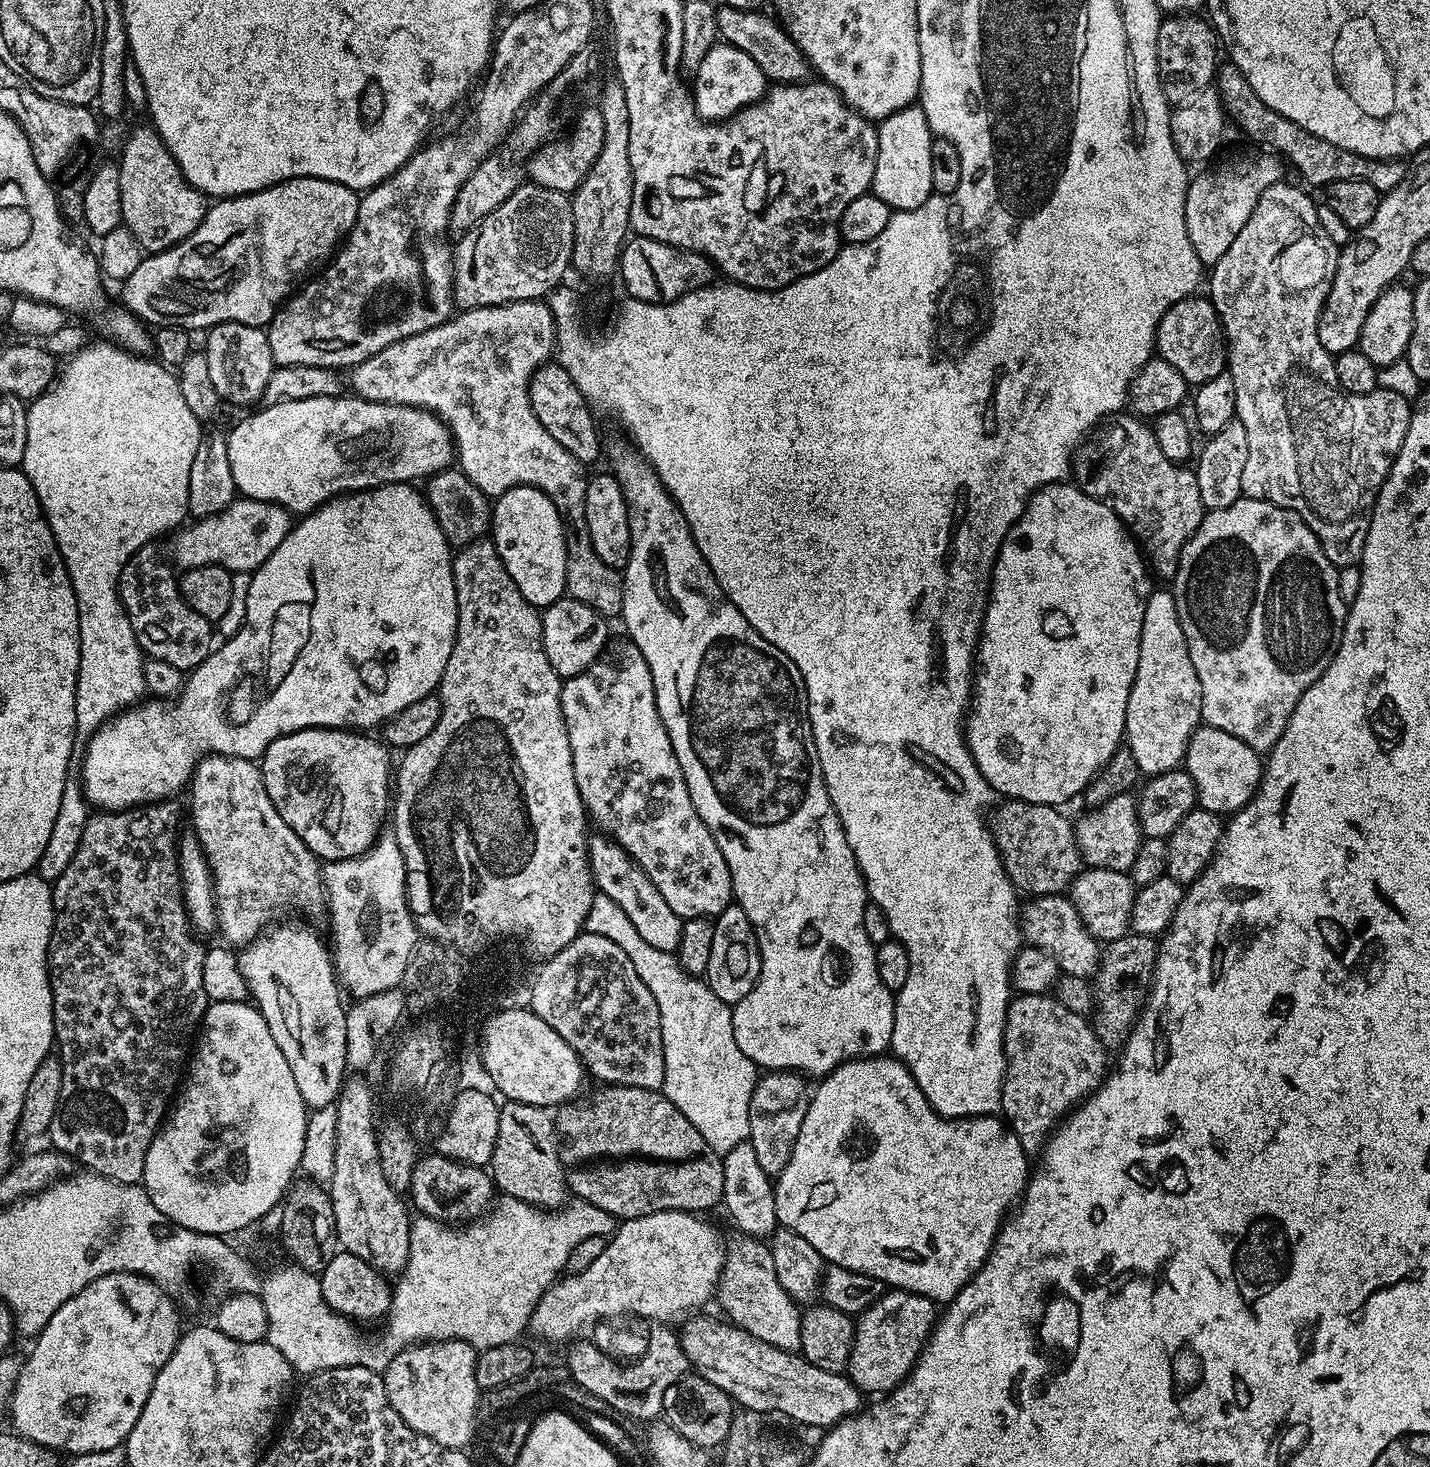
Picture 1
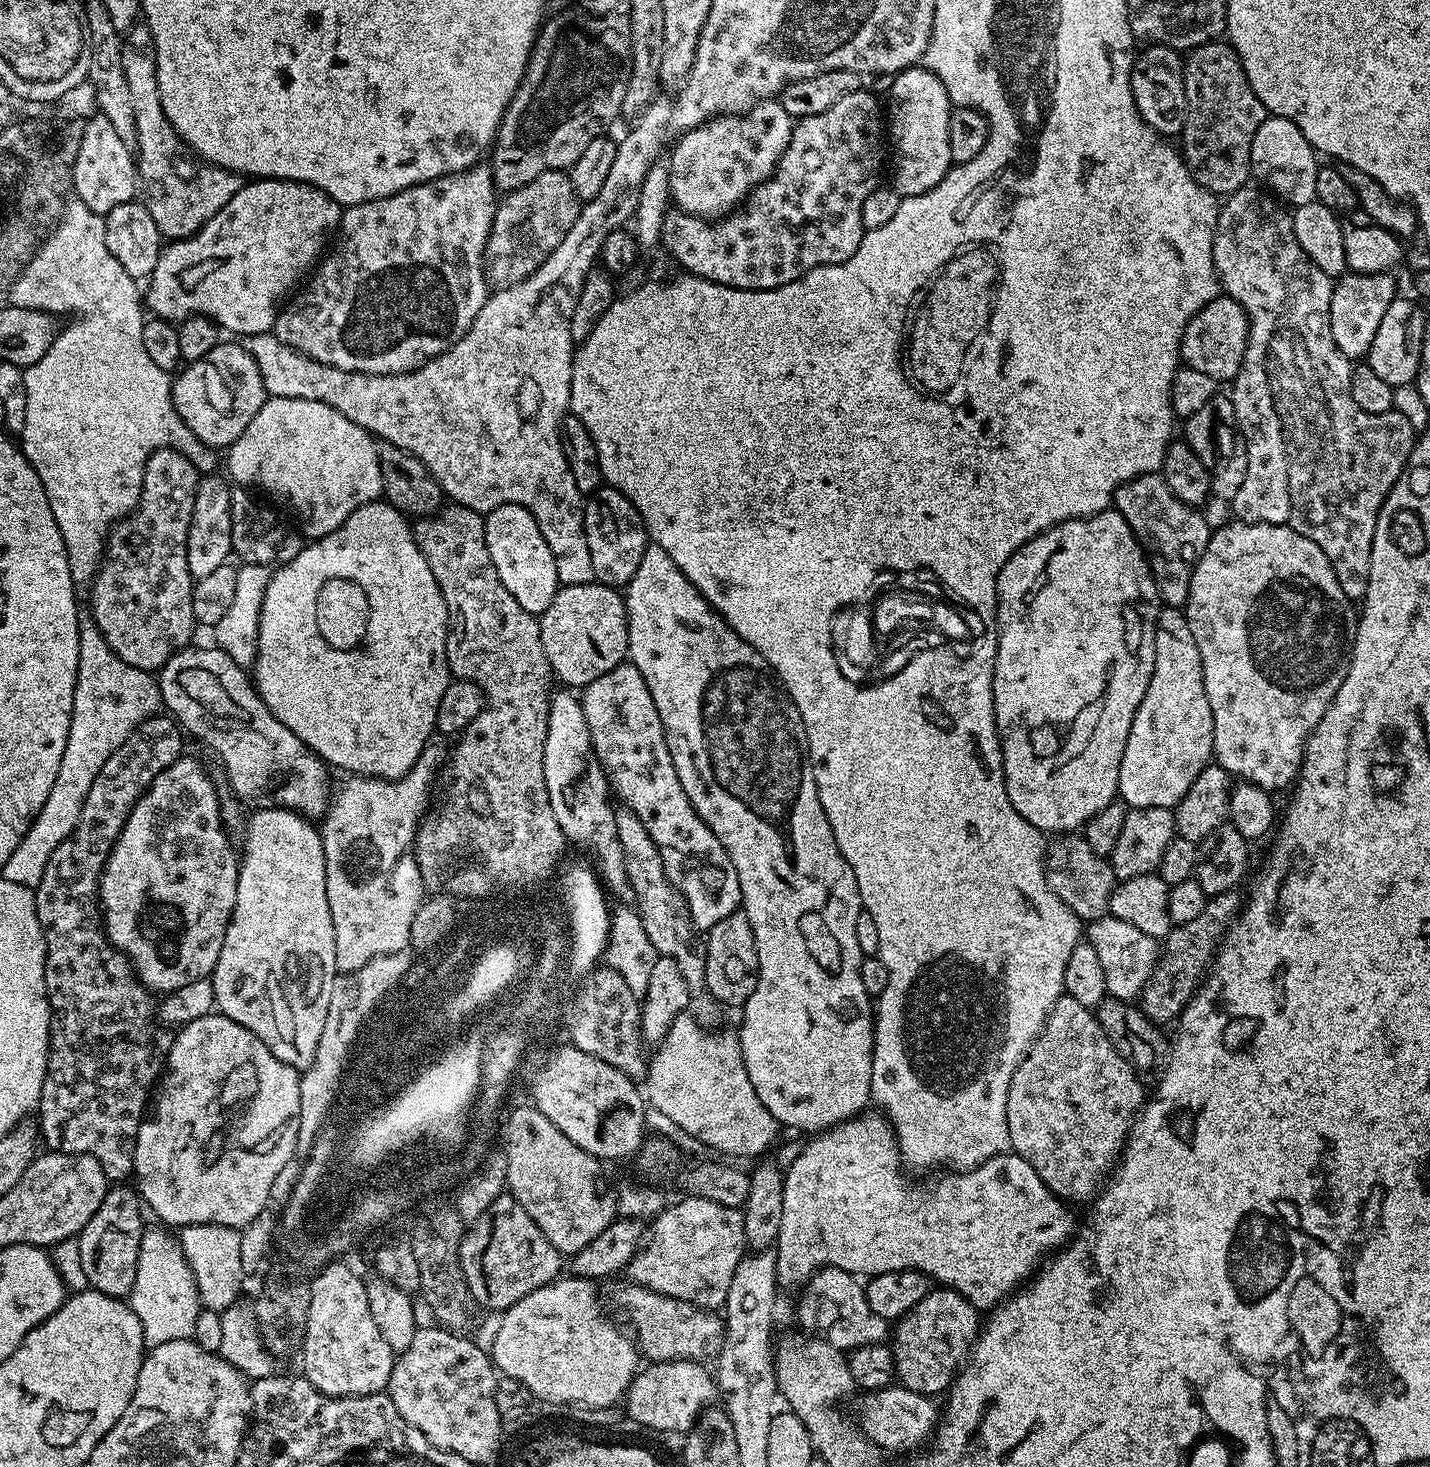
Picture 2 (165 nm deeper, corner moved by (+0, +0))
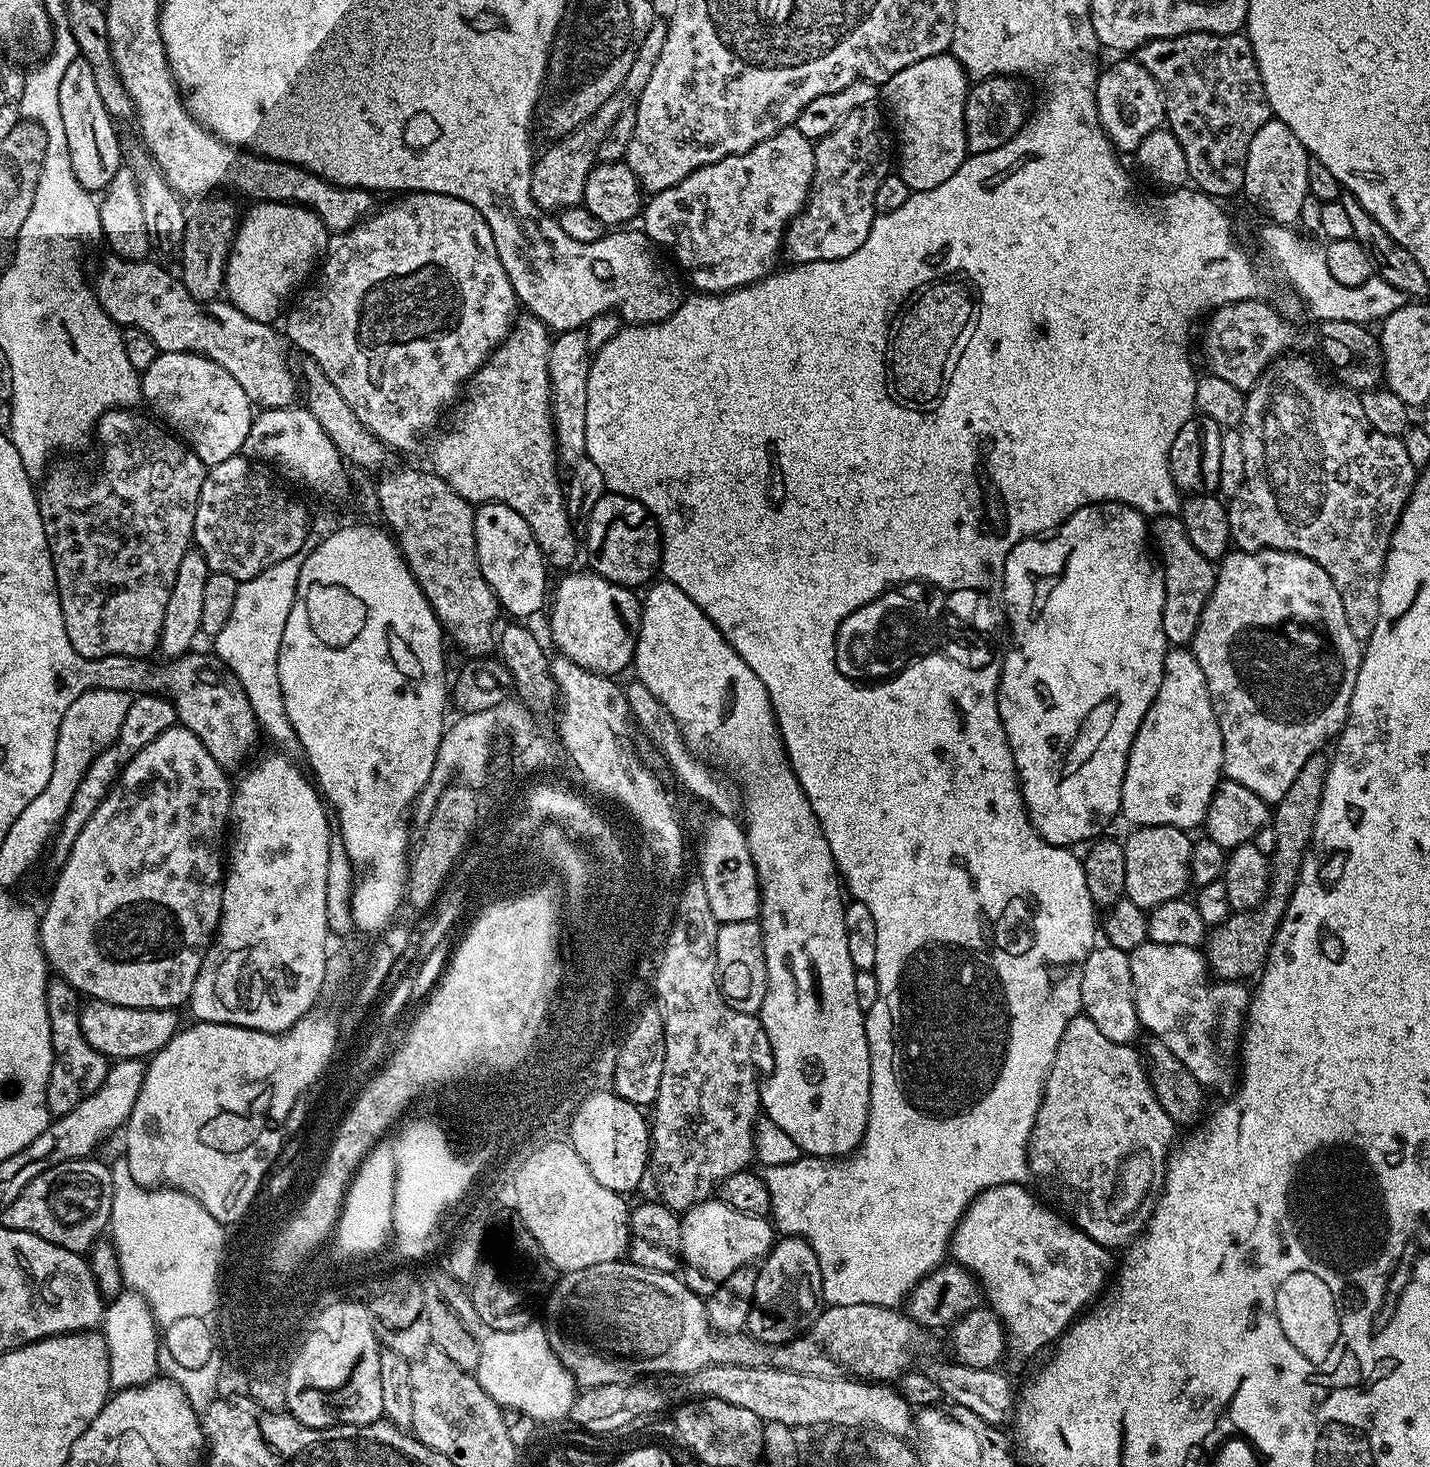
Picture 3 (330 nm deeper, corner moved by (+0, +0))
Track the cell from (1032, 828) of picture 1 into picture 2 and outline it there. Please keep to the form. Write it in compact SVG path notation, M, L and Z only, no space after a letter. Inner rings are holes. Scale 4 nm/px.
M1068 834L1063 838L1056 838L1053 844L1049 843L1044 857L1044 876L1048 879L1050 890L1070 906L1070 910L1082 922L1101 920L1109 915L1108 903L1110 894L1118 883L1111 863L1090 850L1083 835Z

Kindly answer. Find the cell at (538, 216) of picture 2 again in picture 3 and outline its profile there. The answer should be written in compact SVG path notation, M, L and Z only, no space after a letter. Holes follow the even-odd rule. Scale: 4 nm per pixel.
M660 18L653 19L650 30L646 30L646 38L640 40L638 54L626 73L623 90L602 102L602 106L598 106L598 110L594 110L594 114L589 120L582 122L582 126L552 142L541 156L539 153L538 159L533 163L530 178L532 197L539 208L549 214L559 214L566 208L583 205L586 178L592 167L598 163L598 146L602 146L606 134L610 134L610 126L618 122L623 112L629 111L630 101L639 100L642 90L646 90L646 82L650 82L650 74L654 74L654 62L658 62L658 54L662 54L662 45L666 42L667 33L667 23L663 19L660 21Z

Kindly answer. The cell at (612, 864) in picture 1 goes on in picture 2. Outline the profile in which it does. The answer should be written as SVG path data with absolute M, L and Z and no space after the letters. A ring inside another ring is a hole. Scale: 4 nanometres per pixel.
M572 690L560 691L564 692L553 691L548 702L544 743L544 773L546 794L550 794L550 810L554 810L554 818L558 818L558 826L565 841L569 845L577 844L592 859L600 884L609 893L612 891L620 902L628 902L634 895L628 882L622 844L618 838L617 809L612 808L608 778L596 760L590 726L586 726L586 714L582 714L579 695Z

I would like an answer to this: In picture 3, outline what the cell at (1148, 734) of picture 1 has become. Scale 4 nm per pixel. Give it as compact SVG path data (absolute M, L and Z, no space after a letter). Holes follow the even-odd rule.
M1173 647L1164 654L1162 686L1158 686L1158 694L1150 702L1128 752L1121 813L1132 826L1199 829L1223 771L1222 730L1218 730L1206 674L1202 674L1198 658L1187 647Z

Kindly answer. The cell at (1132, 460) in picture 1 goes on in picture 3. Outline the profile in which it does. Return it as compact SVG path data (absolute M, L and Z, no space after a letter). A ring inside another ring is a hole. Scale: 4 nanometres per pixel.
M1179 515L1155 517L1150 524L1150 536L1158 549L1158 560L1162 565L1164 578L1164 605L1162 606L1164 636L1169 645L1191 645L1194 634L1198 630L1198 622L1202 618L1202 610L1214 590L1216 568L1213 561L1198 554L1198 549L1194 547L1194 542L1190 542L1186 534L1186 526Z

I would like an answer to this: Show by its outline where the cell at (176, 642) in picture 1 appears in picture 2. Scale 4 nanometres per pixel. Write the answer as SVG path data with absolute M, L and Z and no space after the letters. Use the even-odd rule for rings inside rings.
M160 448L156 452L152 452L144 467L144 481L142 482L140 501L138 501L135 510L130 515L113 524L112 531L106 537L106 547L100 561L100 567L96 569L95 577L90 585L90 591L92 591L92 605L90 605L92 621L98 626L102 638L106 638L106 642L114 650L114 654L118 654L118 658L122 658L122 662L140 668L144 672L155 673L164 667L165 662L175 652L180 652L183 648L189 647L193 643L192 631L197 631L198 628L194 618L194 610L192 609L192 585L194 581L188 569L188 531L190 530L190 514L194 514L194 494L200 484L200 478L201 473L198 471L196 461L182 455L178 450Z

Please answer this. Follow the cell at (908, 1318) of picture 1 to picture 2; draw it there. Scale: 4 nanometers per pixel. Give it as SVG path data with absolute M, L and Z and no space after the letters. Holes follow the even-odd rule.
M933 1287L907 1314L895 1321L890 1332L890 1347L899 1387L933 1398L947 1393L952 1381L967 1360L982 1327L981 1313L953 1288Z

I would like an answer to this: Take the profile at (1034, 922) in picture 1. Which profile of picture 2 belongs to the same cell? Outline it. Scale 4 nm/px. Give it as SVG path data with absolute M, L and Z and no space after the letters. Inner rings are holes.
M1109 914L1087 925L1086 940L1087 943L1092 944L1098 954L1098 962L1102 962L1102 974L1106 976L1107 995L1113 1000L1135 1001L1143 993L1148 985L1148 979L1152 976L1152 971L1156 968L1157 937L1142 934L1142 930L1130 926L1130 922L1122 922Z

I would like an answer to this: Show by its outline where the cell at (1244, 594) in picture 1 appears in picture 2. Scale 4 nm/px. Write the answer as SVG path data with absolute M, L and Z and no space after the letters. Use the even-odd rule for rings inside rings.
M1233 519L1231 523L1222 525L1217 532L1215 529L1209 535L1206 550L1194 566L1194 574L1190 578L1190 594L1182 611L1190 622L1194 642L1198 642L1198 654L1202 654L1206 702L1210 702L1210 714L1214 714L1212 755L1215 763L1222 765L1229 776L1264 788L1269 794L1276 794L1279 788L1287 789L1297 779L1300 765L1304 761L1308 736L1318 726L1322 714L1326 714L1334 694L1338 694L1342 682L1348 676L1348 661L1352 655L1352 637L1356 635L1358 612L1353 601L1348 600L1346 594L1342 594L1342 586L1326 554L1322 554L1318 542L1286 524L1247 524L1246 521L1237 519Z

